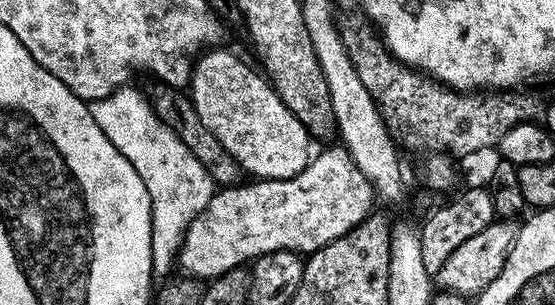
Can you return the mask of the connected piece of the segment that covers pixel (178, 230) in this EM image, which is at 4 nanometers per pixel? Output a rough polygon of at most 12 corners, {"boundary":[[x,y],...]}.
{"boundary":[[120,87],[90,102],[151,200],[151,272],[176,266],[217,184],[157,116]]}

